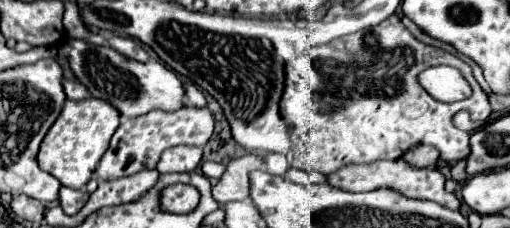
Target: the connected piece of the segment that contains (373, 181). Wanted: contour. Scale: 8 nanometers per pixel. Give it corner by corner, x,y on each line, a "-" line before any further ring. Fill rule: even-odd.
404,158
398,160
380,160
380,162
370,162
366,166
344,166
342,170
336,170
334,174
326,176
328,184
348,190
348,192
368,192
368,190
376,190
376,188
384,188
390,186
394,190
400,190
402,194
410,196
410,198
424,198
424,200
432,200
440,206
446,206
450,210
458,210
460,208
460,200
454,194
448,194
444,190
444,174
438,168
416,168
410,166

